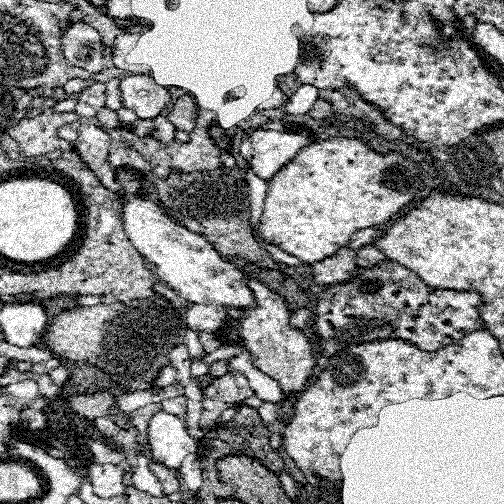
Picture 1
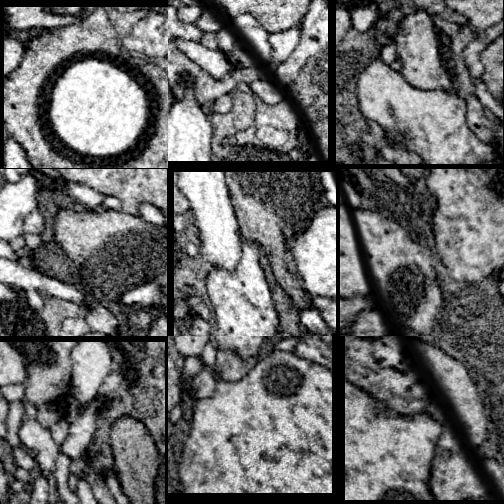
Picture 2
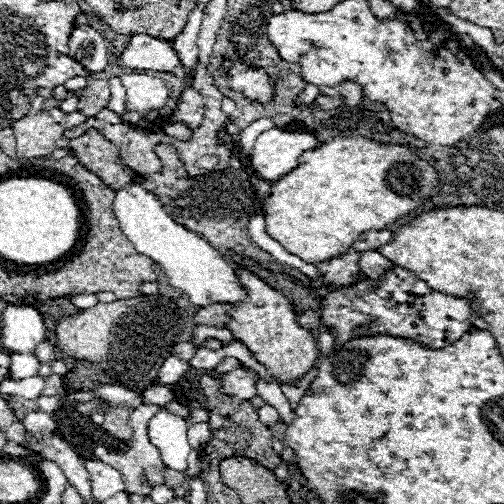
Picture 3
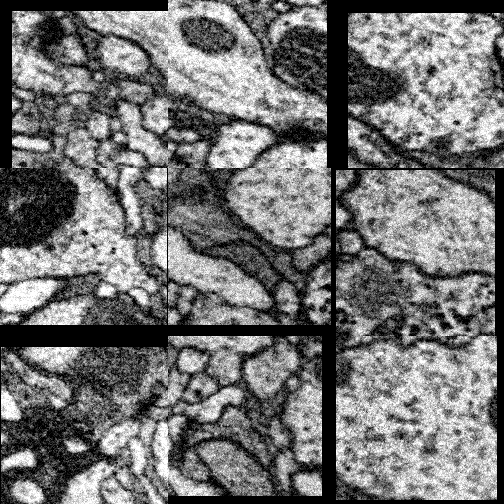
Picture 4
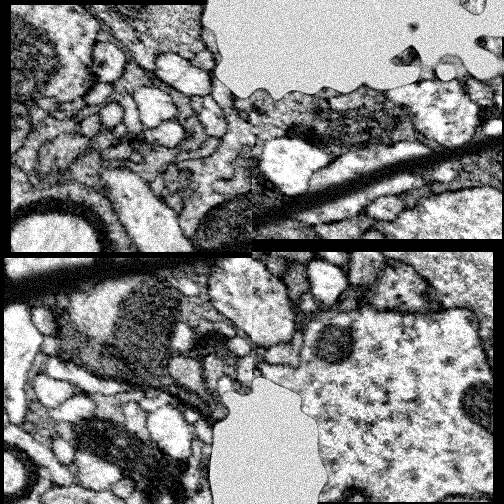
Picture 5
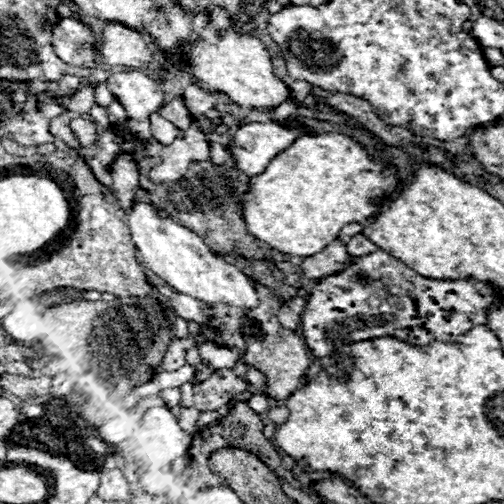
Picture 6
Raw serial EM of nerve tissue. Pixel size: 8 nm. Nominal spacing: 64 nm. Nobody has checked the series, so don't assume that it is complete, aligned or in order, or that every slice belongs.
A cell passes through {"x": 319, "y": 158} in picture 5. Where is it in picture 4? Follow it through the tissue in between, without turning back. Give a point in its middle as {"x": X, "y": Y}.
{"x": 235, "y": 147}

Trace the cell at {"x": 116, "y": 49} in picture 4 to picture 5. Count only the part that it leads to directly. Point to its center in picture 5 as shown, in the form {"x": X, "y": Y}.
{"x": 171, "y": 69}

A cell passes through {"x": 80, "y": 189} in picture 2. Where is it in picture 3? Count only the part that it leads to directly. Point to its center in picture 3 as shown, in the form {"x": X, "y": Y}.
{"x": 82, "y": 301}

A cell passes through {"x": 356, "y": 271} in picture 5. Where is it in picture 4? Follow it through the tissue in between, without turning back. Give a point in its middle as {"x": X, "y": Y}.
{"x": 351, "y": 242}

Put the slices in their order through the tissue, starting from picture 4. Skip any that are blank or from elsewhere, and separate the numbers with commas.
4, 6, 1, 3, 2, 5

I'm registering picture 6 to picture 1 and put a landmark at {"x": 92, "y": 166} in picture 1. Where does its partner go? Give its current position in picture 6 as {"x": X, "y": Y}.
{"x": 87, "y": 161}

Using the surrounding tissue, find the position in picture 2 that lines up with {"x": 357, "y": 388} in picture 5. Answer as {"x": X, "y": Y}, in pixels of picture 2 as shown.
{"x": 280, "y": 426}

